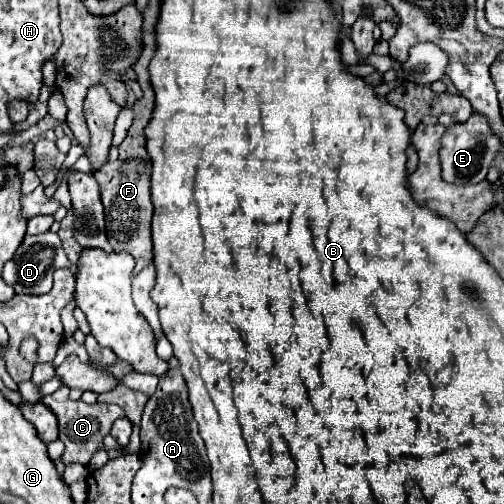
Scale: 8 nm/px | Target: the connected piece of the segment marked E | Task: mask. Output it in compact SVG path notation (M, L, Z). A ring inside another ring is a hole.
M472 114L464 124L452 124L446 128L440 140L440 162L442 162L442 178L450 184L478 184L486 178L486 172L502 146L500 138L490 132L488 120L480 114Z

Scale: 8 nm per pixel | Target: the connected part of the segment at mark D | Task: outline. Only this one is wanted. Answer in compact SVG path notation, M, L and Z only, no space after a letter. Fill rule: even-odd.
M44 232L44 234L24 238L24 242L16 250L14 258L4 264L2 278L4 278L4 282L8 282L16 290L16 294L38 294L40 296L40 294L50 292L52 272L58 270L58 268L74 268L74 266L68 262L58 234Z

